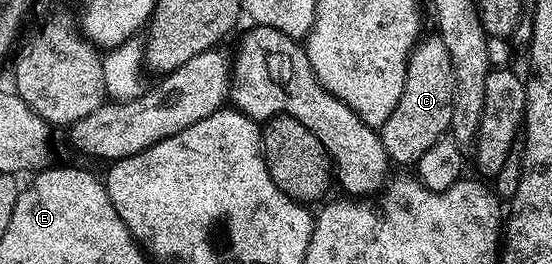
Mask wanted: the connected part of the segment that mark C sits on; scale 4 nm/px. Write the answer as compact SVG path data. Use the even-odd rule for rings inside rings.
M438 37L424 38L416 43L407 59L405 85L401 89L401 101L397 109L378 128L385 153L392 164L418 164L419 158L437 140L448 134L453 117L455 100L455 78L451 73L451 62L443 40Z

